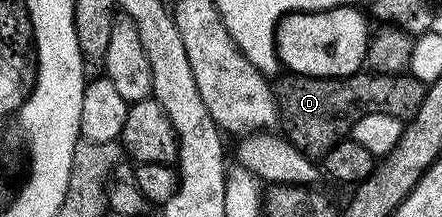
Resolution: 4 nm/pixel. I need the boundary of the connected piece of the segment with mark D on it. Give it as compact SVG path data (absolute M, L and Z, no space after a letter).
M292 73L283 76L280 76L277 79L280 80L273 85L275 108L279 115L277 123L282 129L280 132L284 140L312 159L322 158L336 141L350 132L355 121L366 114L390 115L404 123L410 121L417 113L417 108L420 107L426 93L426 86L408 74L400 77L385 77L379 74L358 73L344 78L304 77Z

